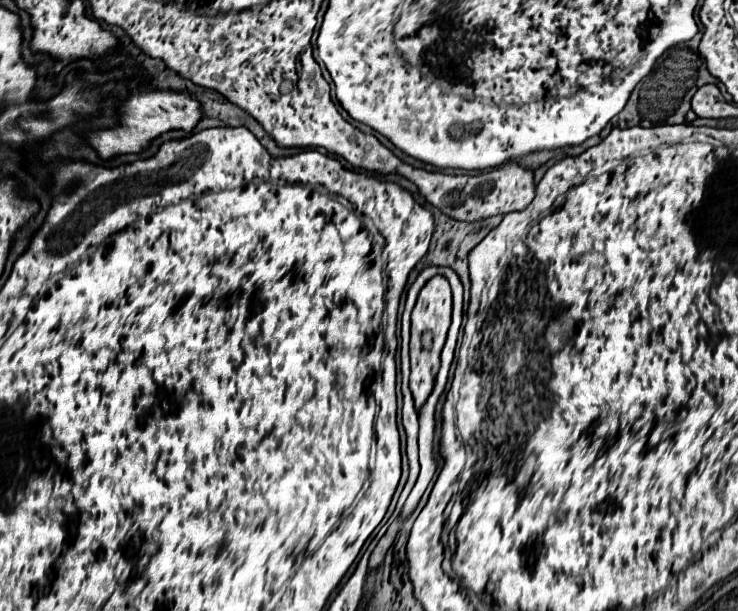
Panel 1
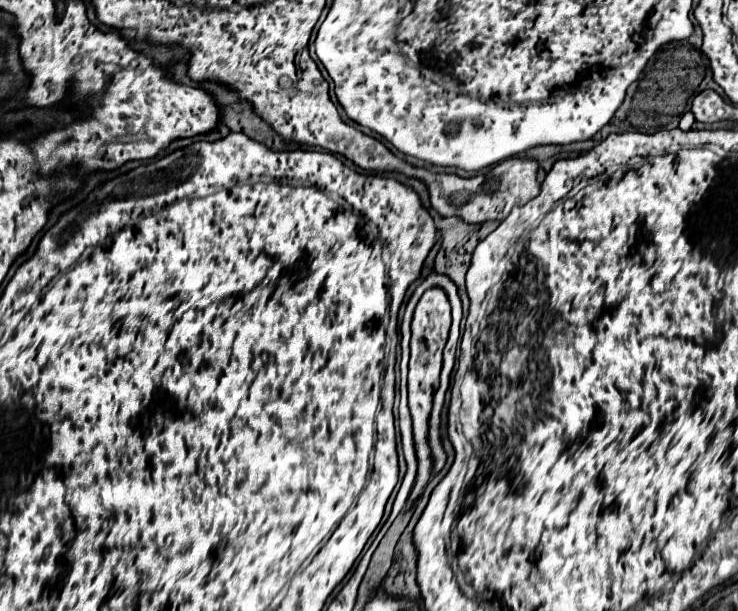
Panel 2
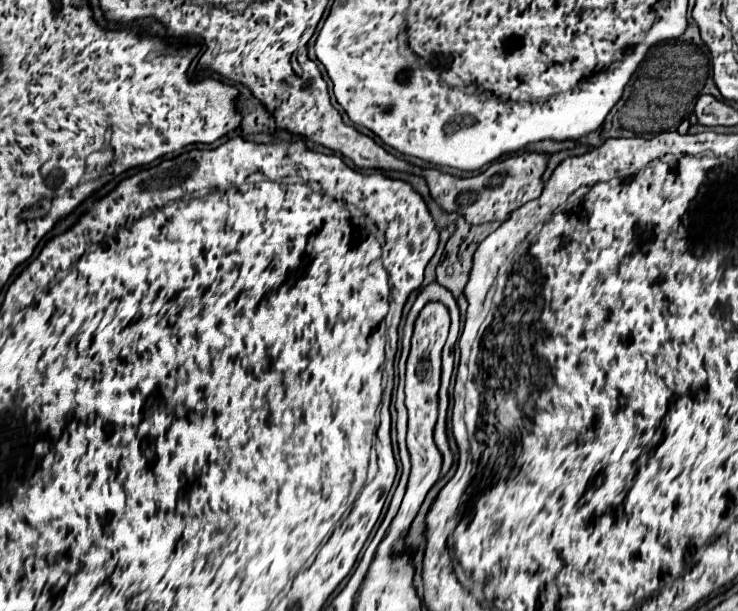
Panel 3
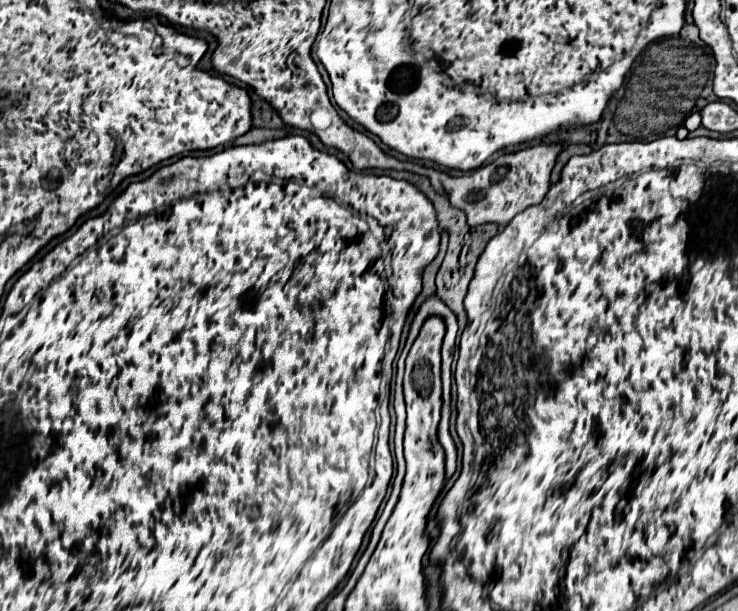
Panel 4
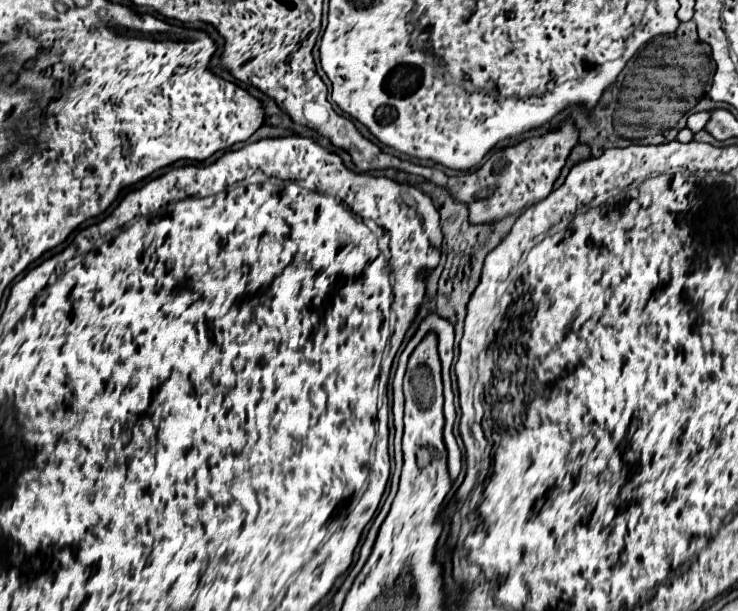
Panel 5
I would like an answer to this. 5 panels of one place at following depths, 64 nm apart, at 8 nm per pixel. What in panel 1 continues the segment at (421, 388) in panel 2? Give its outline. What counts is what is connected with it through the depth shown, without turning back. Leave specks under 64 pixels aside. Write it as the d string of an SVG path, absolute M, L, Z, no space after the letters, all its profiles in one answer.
M436 276L422 288L418 302L411 314L409 387L412 390L416 412L422 410L422 406L426 404L426 400L434 388L434 380L436 380L436 374L440 368L440 352L446 342L446 332L448 332L448 324L450 324L450 314L452 314L450 286L442 276Z

